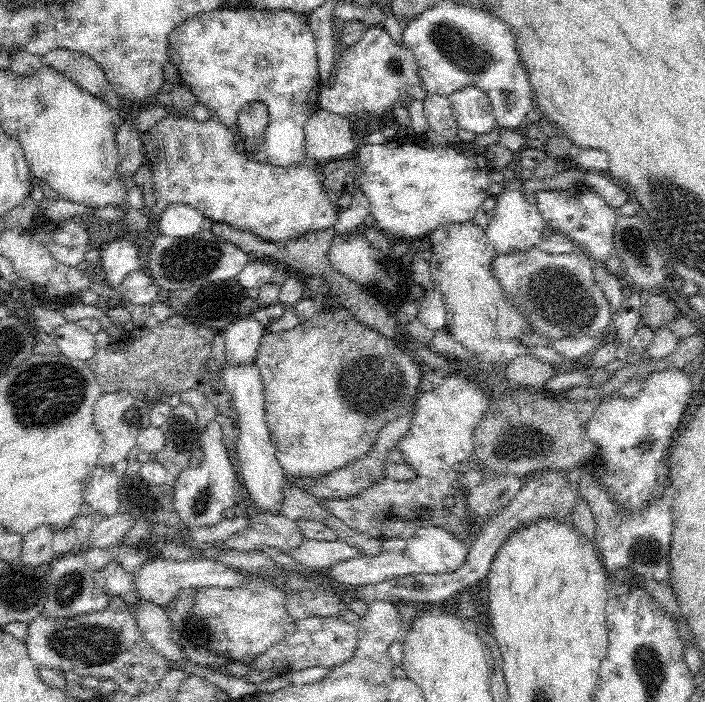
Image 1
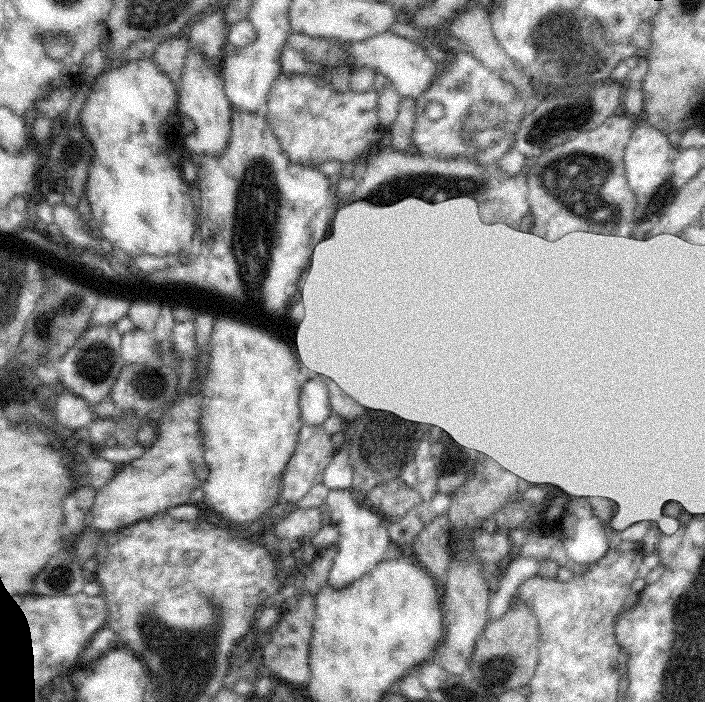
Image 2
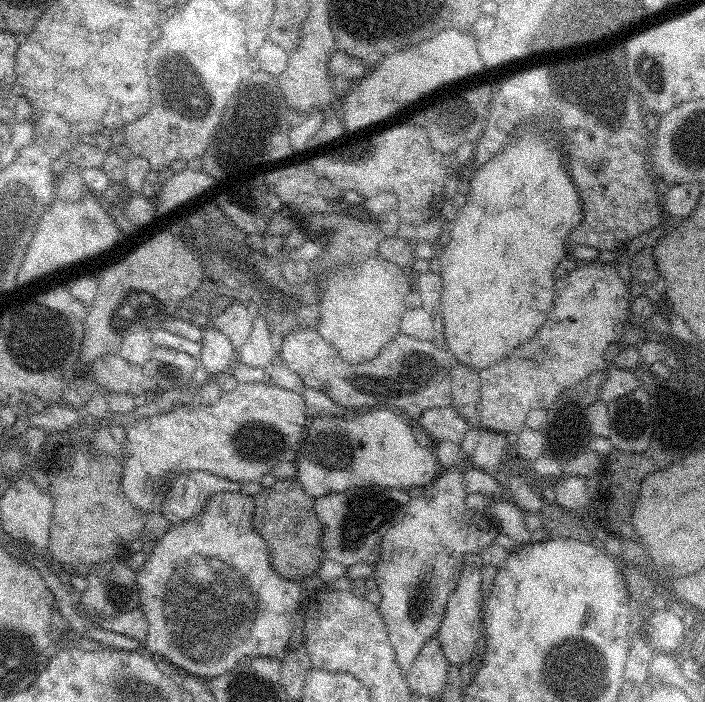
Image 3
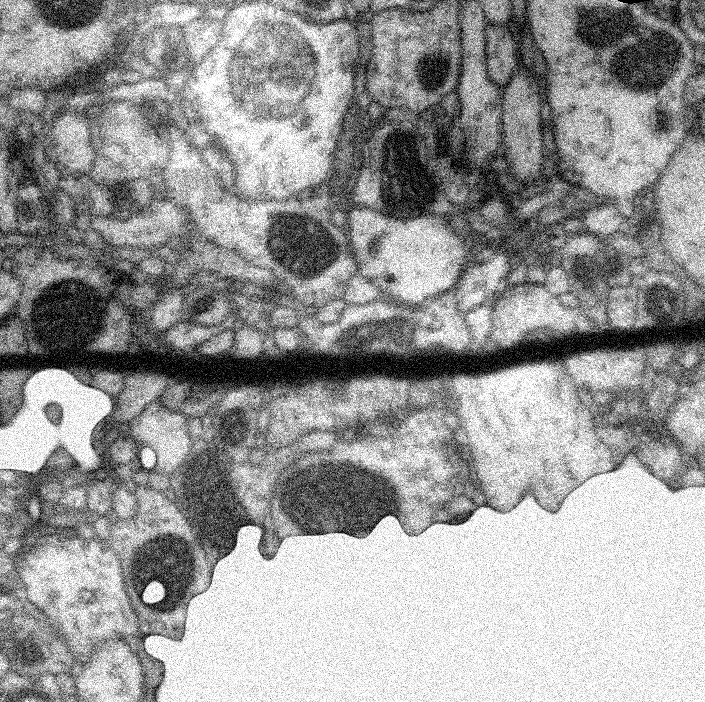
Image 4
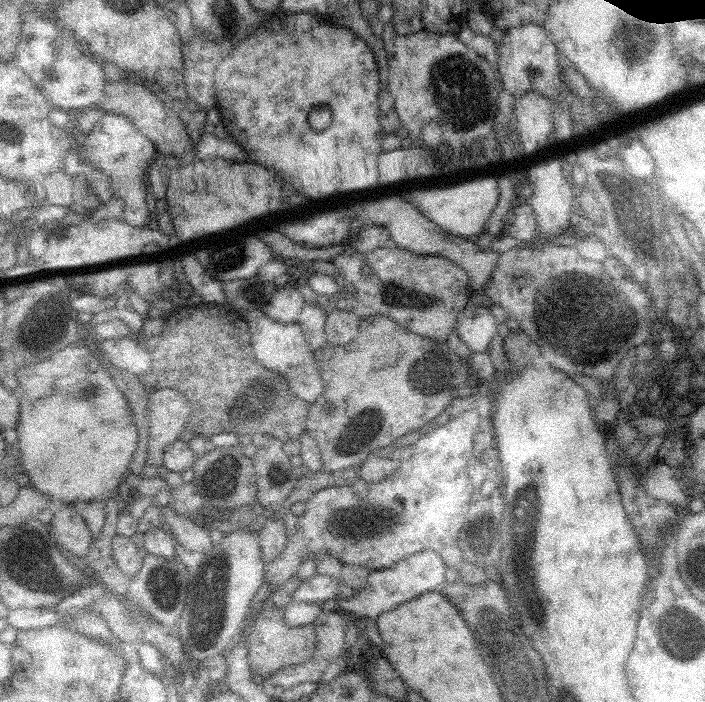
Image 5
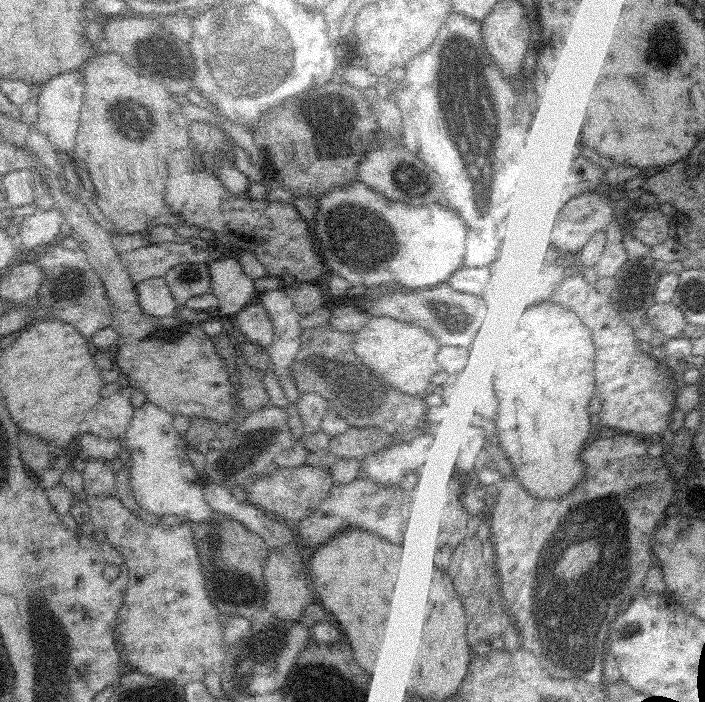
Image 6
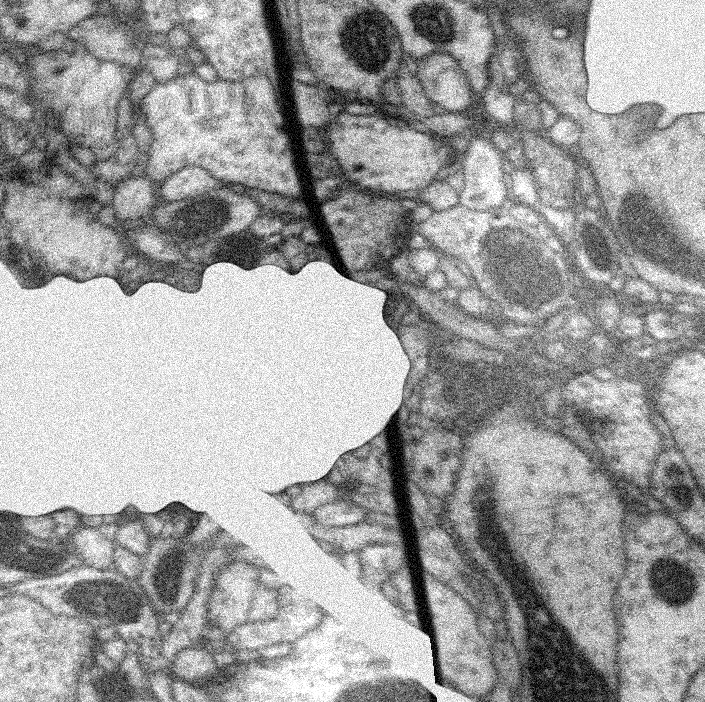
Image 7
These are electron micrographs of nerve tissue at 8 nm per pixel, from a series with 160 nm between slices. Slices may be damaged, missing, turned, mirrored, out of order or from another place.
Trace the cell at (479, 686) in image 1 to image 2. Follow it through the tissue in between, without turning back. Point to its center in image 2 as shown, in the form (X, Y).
(359, 638)

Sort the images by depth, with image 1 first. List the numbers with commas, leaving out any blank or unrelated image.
1, 7, 5, 4, 3, 6, 2

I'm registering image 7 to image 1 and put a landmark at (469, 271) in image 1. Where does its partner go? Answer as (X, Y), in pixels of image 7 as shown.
(445, 222)

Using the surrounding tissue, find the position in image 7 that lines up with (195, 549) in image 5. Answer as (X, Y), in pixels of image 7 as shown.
(158, 532)

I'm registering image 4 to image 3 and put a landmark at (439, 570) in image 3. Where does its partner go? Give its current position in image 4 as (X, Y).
(492, 136)

